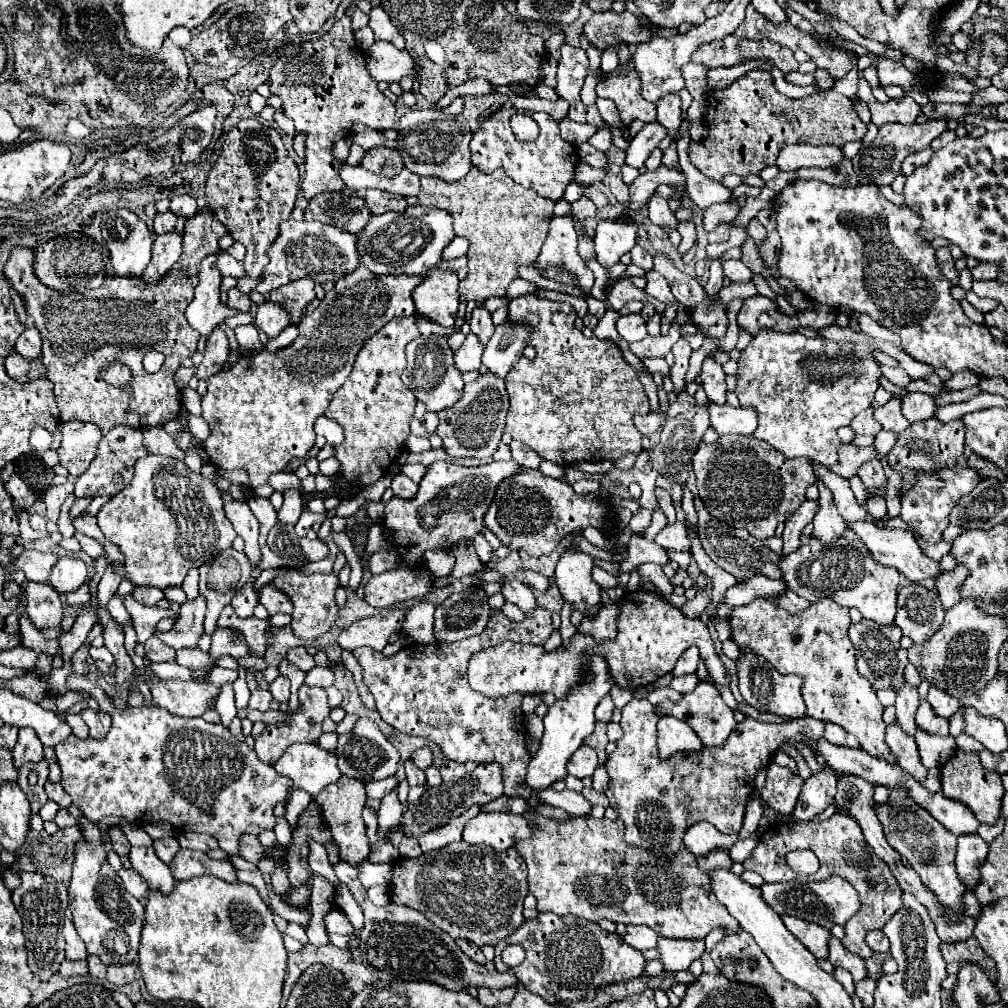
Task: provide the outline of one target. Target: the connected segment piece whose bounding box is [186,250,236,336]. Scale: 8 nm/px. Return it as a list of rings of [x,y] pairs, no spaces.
[[[218,250],[216,254],[210,254],[202,260],[198,268],[198,284],[194,288],[194,300],[186,308],[188,324],[202,336],[210,336],[210,332],[222,324],[226,316],[236,314],[236,310],[230,310],[220,302],[222,274],[216,266],[216,260],[222,252],[224,250]]]

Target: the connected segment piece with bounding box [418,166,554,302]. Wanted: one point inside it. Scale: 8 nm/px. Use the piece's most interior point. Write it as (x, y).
(506, 224)

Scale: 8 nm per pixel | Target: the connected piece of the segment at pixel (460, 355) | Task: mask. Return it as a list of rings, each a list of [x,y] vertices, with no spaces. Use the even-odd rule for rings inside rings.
[[[472,332],[466,336],[464,344],[454,352],[456,358],[456,368],[460,368],[462,372],[468,370],[478,370],[480,368],[480,356],[484,352],[484,344],[480,342],[478,336],[474,336]]]

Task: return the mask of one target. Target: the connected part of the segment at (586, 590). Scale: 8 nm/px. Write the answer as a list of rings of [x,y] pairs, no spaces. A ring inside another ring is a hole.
[[[578,548],[562,552],[556,564],[556,584],[564,600],[572,602],[576,610],[594,612],[600,606],[600,586],[592,580],[590,572],[594,558]]]

